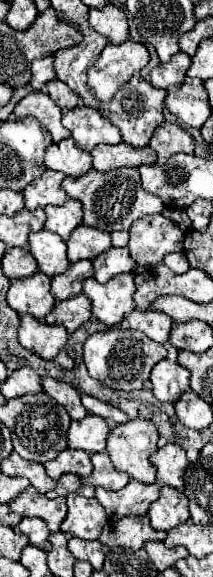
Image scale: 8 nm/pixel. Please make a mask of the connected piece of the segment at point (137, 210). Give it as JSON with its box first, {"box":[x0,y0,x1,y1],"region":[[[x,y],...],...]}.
{"box":[62,167,164,233],"region":[[[120,167],[110,173],[92,169],[82,177],[66,177],[62,181],[62,189],[68,193],[68,197],[78,199],[82,203],[84,225],[96,227],[96,229],[102,229],[108,233],[130,229],[130,225],[136,219],[140,219],[144,215],[160,213],[164,209],[164,203],[156,195],[146,193],[142,189],[138,169],[128,169],[128,167]]]}

